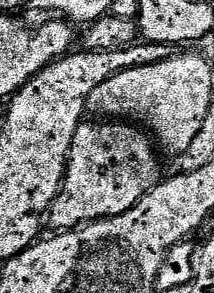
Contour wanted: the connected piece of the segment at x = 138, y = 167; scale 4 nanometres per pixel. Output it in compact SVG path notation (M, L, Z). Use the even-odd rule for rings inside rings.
M102 123L106 125L85 125L79 124L74 143L70 148L70 159L66 168L66 180L62 184L62 190L58 193L57 200L54 201L54 206L48 214L48 221L51 226L55 225L55 230L69 231L78 228L79 225L84 225L92 221L101 221L104 217L115 217L124 211L128 211L132 207L136 207L136 203L140 203L140 199L146 194L153 191L155 187L163 180L164 172L162 173L162 165L158 162L159 150L156 148L155 142L152 140L149 132L143 131L137 124L134 123Z

